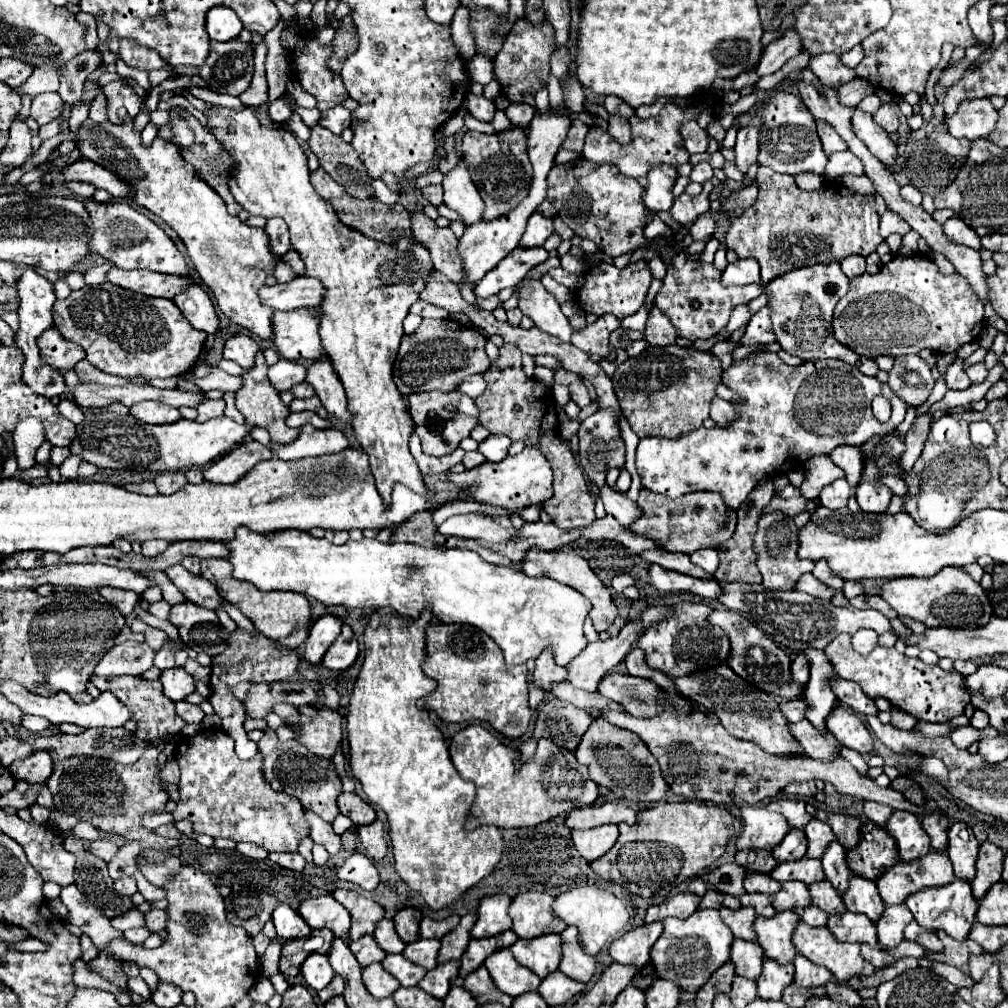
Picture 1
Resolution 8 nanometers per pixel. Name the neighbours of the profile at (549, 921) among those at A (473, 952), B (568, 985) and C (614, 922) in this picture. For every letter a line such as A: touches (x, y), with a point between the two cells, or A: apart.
A: touches (514, 933)
B: apart
C: touches (556, 913)

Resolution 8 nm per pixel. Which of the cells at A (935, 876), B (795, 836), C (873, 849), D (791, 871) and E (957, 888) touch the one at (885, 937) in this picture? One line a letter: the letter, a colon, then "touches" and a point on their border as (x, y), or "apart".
A: touches (894, 906)
B: apart
C: apart
D: apart
E: touches (909, 910)

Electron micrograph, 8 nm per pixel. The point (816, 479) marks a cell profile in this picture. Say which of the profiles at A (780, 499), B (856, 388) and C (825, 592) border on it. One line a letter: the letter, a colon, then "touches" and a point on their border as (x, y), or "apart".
A: touches (802, 494)
B: touches (813, 457)
C: apart

